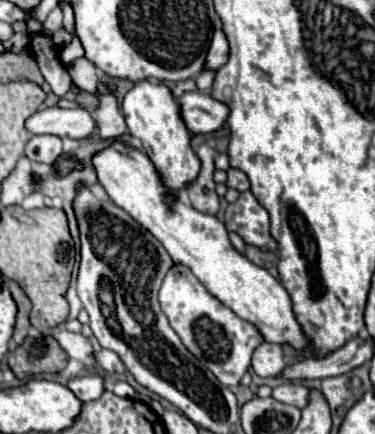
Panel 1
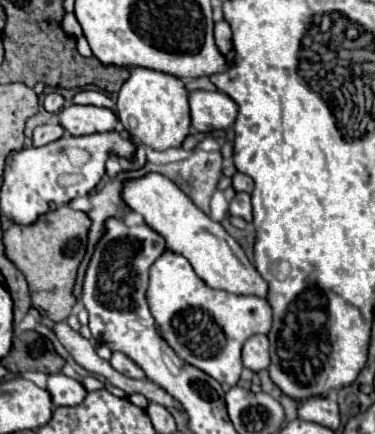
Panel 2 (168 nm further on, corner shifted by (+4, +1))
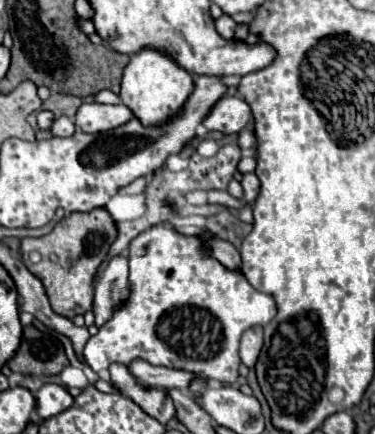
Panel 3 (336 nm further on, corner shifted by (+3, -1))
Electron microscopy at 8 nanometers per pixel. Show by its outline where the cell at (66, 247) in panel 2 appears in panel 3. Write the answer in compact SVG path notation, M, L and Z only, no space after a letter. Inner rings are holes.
M107 209L65 215L49 235L21 239L21 257L25 267L43 281L47 297L55 313L73 319L93 309L93 285L99 265L109 253L109 245L117 239L117 225Z

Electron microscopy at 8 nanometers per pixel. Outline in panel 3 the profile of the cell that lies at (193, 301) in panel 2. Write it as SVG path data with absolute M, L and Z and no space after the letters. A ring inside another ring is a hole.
M157 223L139 233L129 245L129 255L129 299L117 303L113 317L97 335L89 337L83 349L85 363L99 373L101 369L109 369L111 363L129 367L131 361L143 359L151 365L189 369L193 373L205 373L205 377L219 383L233 383L239 377L241 333L253 325L265 327L273 319L273 313L277 311L273 297L253 289L241 271L221 265L199 237L181 235L171 223Z

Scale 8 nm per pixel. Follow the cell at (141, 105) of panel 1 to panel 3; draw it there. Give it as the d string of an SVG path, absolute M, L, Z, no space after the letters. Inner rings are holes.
M145 47L131 55L131 61L123 71L119 97L129 109L133 109L135 117L139 117L143 125L157 125L157 121L165 121L169 113L177 113L177 109L181 109L181 101L185 101L185 97L189 97L191 91L193 75L189 71L177 65L173 57L157 49Z

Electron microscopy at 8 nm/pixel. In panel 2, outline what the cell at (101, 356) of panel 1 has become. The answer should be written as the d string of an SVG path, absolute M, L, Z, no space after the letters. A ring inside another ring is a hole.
M114 351L112 357L110 357L110 365L112 365L118 373L122 373L122 375L126 375L126 377L132 377L132 379L144 379L144 373L140 371L140 367L136 367L124 353Z

